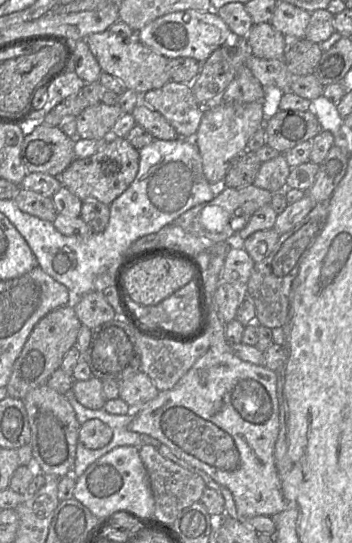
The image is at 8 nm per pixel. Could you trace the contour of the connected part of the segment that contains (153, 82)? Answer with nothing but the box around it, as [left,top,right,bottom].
[85,30,170,94]

